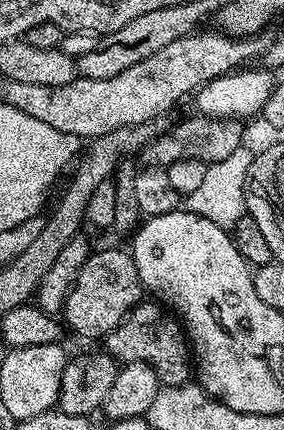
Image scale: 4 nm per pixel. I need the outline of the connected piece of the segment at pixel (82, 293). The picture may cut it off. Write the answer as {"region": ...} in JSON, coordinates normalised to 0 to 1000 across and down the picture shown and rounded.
{"region":[[[335,581],[310,598],[296,626],[282,626],[282,644],[268,644],[239,681],[225,751],[243,767],[250,760],[268,777],[292,779],[303,788],[356,791],[408,767],[444,740],[444,730],[504,702],[504,695],[507,670],[493,653],[493,635],[479,635],[468,591],[454,581]]]}

